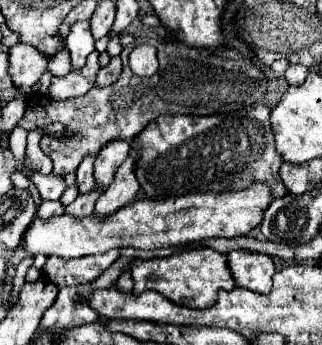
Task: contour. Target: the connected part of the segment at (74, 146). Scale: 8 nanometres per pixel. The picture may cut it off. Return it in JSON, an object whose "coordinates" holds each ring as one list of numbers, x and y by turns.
{"coordinates":[[180,41,152,43,158,51,160,69,148,79,132,73,132,69,128,67,130,49,124,47,120,53,120,59,124,63,122,73,110,87,94,87,82,97,64,101,54,101,42,93,32,93,26,97,26,111,18,127,36,129,60,121,76,131,76,137,66,147,42,149,52,159,54,175,64,177,68,173,74,173,84,157,96,157,98,151,110,141,130,141,160,115,216,115,240,111,258,103,268,89,268,75,246,55,234,49,224,47,222,51,208,53,184,47]]}

